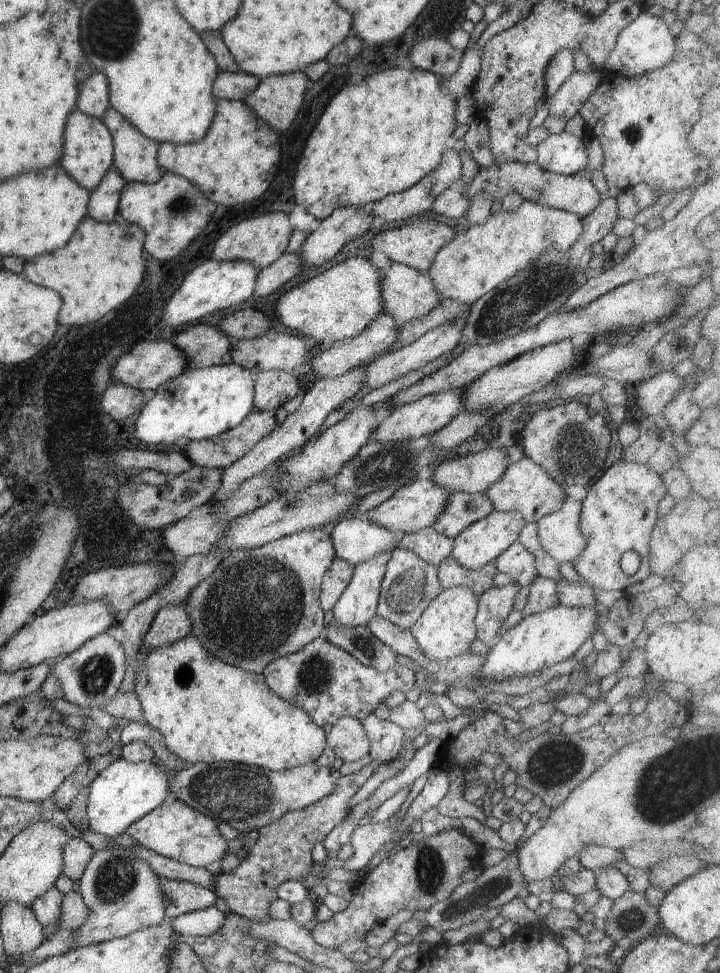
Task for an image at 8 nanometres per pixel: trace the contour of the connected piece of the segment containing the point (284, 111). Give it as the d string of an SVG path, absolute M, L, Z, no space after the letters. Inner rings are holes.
M304 72L265 76L243 103L272 128L284 132L292 126L306 90L308 78Z

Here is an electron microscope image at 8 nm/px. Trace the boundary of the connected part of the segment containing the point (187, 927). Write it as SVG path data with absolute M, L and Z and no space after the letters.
M214 906L174 917L170 924L182 938L189 939L195 936L207 937L216 932L224 919L225 914Z

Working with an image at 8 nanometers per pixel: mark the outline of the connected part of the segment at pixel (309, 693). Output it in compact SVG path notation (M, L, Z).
M323 637L315 638L306 646L303 646L295 653L277 658L264 668L263 677L266 684L286 702L305 710L308 716L319 727L326 724L334 724L339 718L354 717L361 721L365 716L374 712L374 709L384 702L384 699L390 694L398 690L406 694L415 687L414 671L404 665L396 663L392 668L385 671L364 666L360 664L351 654L345 650L338 648L335 644L328 642Z

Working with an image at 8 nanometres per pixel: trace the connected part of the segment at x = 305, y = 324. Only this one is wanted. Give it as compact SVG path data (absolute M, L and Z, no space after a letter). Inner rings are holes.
M348 258L284 292L276 302L275 314L286 328L302 334L304 338L311 339L316 348L327 349L336 341L358 336L376 315L383 312L383 296L379 283L382 275L381 270L371 266L367 258Z

